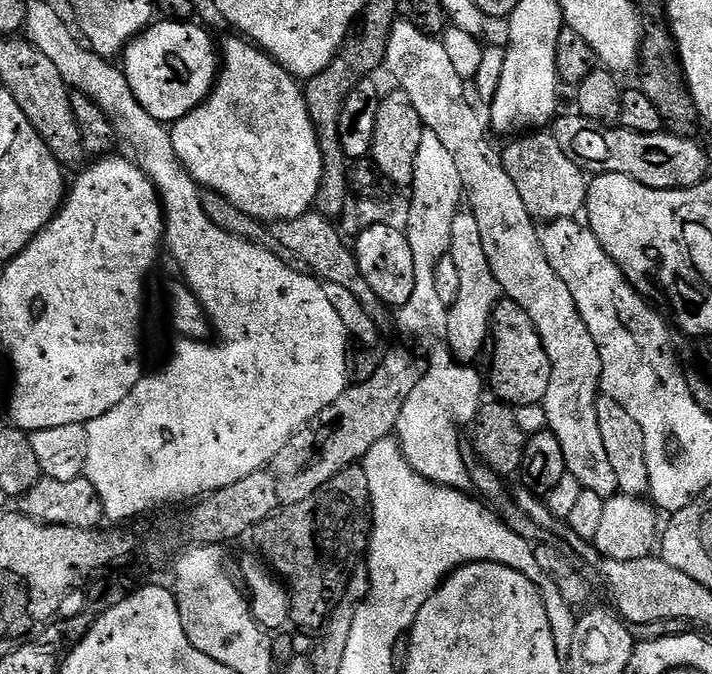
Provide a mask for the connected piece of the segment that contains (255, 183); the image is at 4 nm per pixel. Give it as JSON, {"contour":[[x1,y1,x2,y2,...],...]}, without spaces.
{"contour":[[232,34,222,44,222,63,212,93,186,118,171,125,174,150,201,189,220,192,240,212,261,222,283,222,306,214,317,203,326,179,326,157,316,137,317,121,306,106,303,87,262,48]]}

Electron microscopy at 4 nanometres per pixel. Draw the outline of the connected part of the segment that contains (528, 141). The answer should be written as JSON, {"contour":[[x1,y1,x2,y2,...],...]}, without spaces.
{"contour":[[540,130,535,134,524,134,513,139,508,149,503,149,504,168,510,174,514,186,518,186,518,194,522,194,522,202,526,202,526,210,540,222,554,220,570,220,585,211,588,203,588,185,584,169,580,168,564,153,562,146,558,146,555,135]]}

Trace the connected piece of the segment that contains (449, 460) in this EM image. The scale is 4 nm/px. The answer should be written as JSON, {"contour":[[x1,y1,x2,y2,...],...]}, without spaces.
{"contour":[[417,383,412,393,404,400,402,412,396,423,397,443,416,473,422,474,427,480,434,481,436,484,445,485,447,488,467,491,471,485,469,473,464,468,460,455,459,442,462,436,456,430,459,416,456,416,454,406,446,394,436,396,434,400,430,400,430,404,422,402,426,388,428,388,426,384]]}

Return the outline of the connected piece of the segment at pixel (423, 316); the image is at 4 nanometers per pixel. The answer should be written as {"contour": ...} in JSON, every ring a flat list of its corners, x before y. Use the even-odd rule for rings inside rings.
{"contour":[[440,140,425,142,419,147,418,159,415,162,415,178,412,180,410,188,412,202,404,230,414,257,414,294,410,296,410,301,401,305,396,322,408,334,443,339,448,331,449,309,439,299,436,291,435,272,438,262,451,253,453,218,460,211,464,198,464,183,454,156]]}

